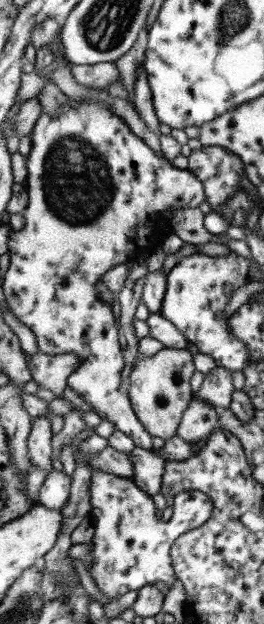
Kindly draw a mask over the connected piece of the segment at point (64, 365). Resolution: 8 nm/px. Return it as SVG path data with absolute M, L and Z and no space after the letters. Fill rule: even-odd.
M37 352L30 355L28 364L32 370L32 379L64 400L65 386L68 385L69 377L80 368L82 357L75 353L47 355Z

